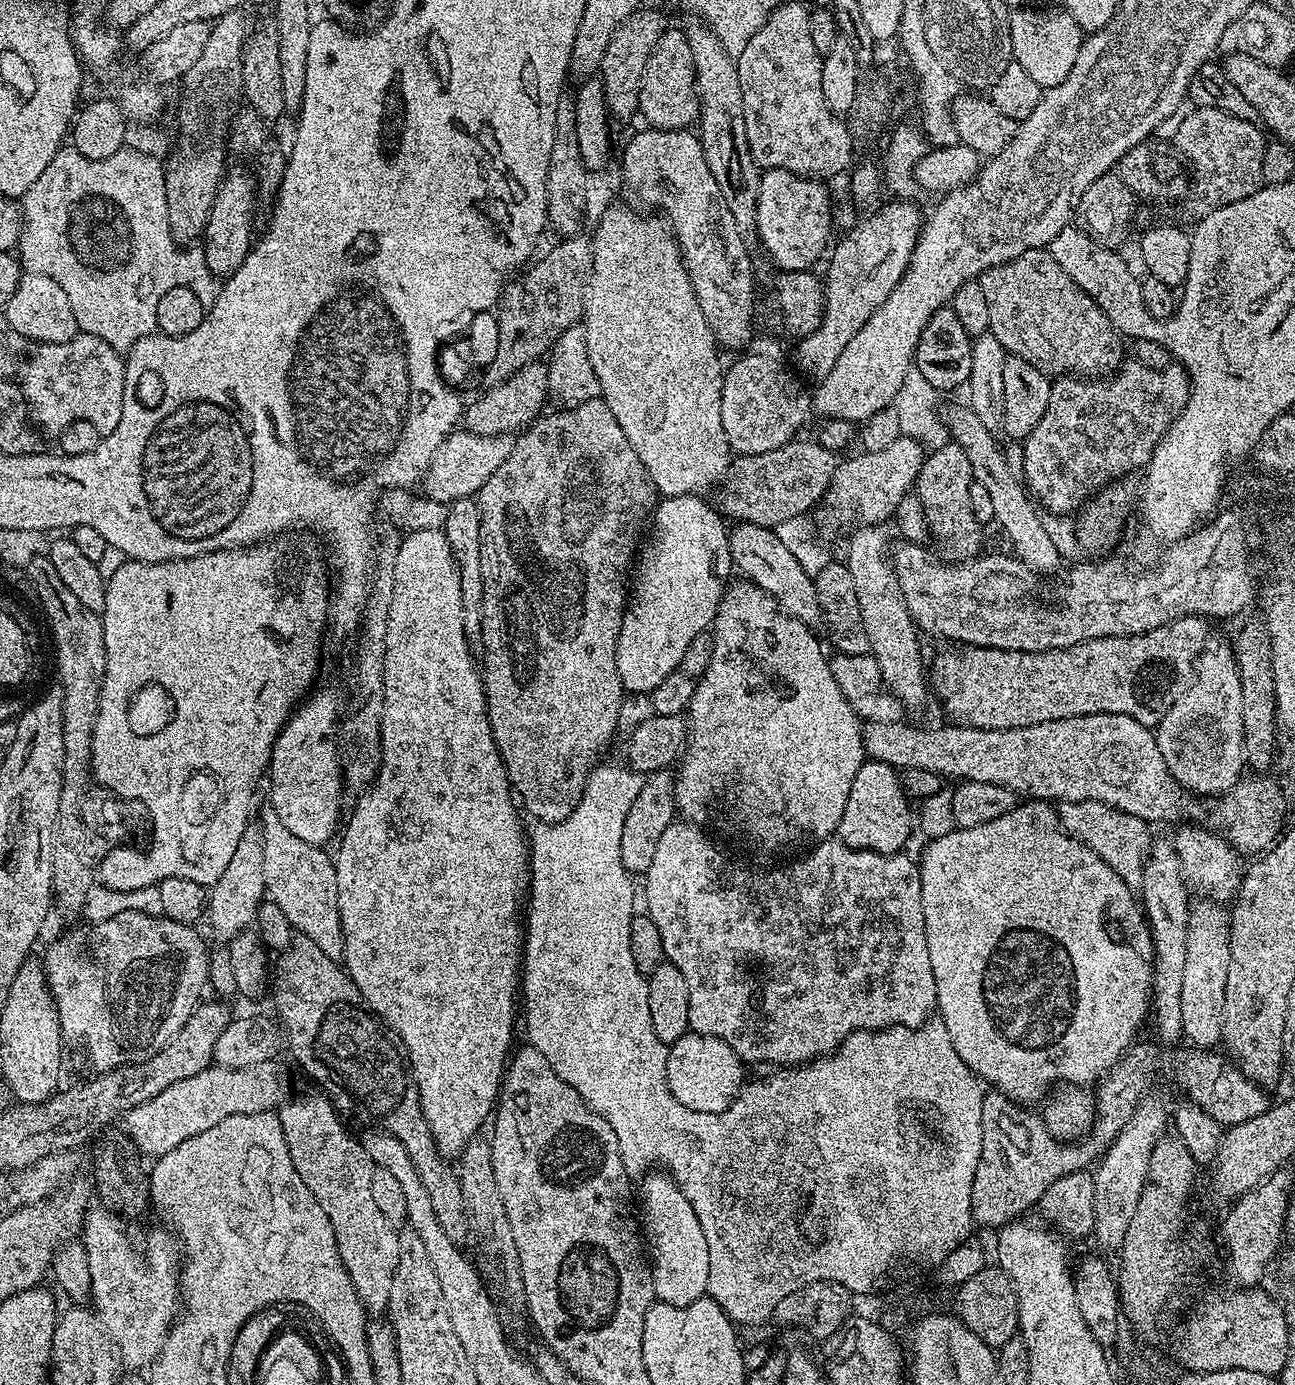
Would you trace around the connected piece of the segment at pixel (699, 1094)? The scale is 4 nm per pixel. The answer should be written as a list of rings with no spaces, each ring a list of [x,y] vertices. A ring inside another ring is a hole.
[[[689,1030],[669,1047],[664,1075],[672,1097],[682,1106],[695,1112],[722,1112],[745,1087],[743,1067],[736,1051],[726,1042]]]

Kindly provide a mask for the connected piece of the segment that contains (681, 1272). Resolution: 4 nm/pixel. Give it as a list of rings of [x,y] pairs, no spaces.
[[[652,1170],[643,1177],[644,1183],[644,1220],[642,1216],[642,1232],[650,1249],[650,1263],[654,1278],[654,1294],[661,1305],[688,1308],[690,1302],[698,1302],[708,1296],[710,1282],[710,1246],[706,1246],[706,1234],[702,1230],[702,1222],[698,1222],[698,1214],[694,1214],[694,1206],[690,1206],[690,1198],[686,1198],[683,1188],[664,1170]]]

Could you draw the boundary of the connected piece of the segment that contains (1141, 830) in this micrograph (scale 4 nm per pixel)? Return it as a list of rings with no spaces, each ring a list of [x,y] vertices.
[[[1096,801],[1061,803],[1058,815],[1064,831],[1076,836],[1083,844],[1090,846],[1090,850],[1097,852],[1124,879],[1125,884],[1135,886],[1143,881],[1144,865],[1154,844],[1154,839],[1148,833],[1148,822],[1116,809],[1114,805]]]

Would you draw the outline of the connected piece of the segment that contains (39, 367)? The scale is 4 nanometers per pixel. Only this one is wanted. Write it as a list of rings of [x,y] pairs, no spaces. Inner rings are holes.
[[[78,334],[70,338],[70,342],[42,344],[35,350],[37,352],[32,357],[29,355],[19,369],[18,385],[31,415],[36,415],[37,422],[46,431],[59,434],[75,420],[98,426],[102,434],[110,433],[118,426],[118,418],[122,418],[124,389],[121,353],[102,342],[102,338],[87,334]]]

